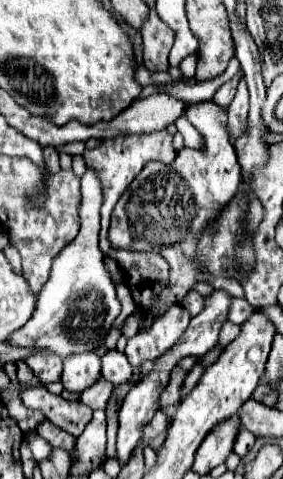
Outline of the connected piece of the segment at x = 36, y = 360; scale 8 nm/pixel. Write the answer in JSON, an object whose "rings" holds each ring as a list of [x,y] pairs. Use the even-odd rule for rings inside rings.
{"rings":[[[45,351],[45,353],[37,353],[37,355],[29,355],[25,359],[25,363],[37,375],[41,385],[61,381],[61,357],[57,357],[55,353]]]}

